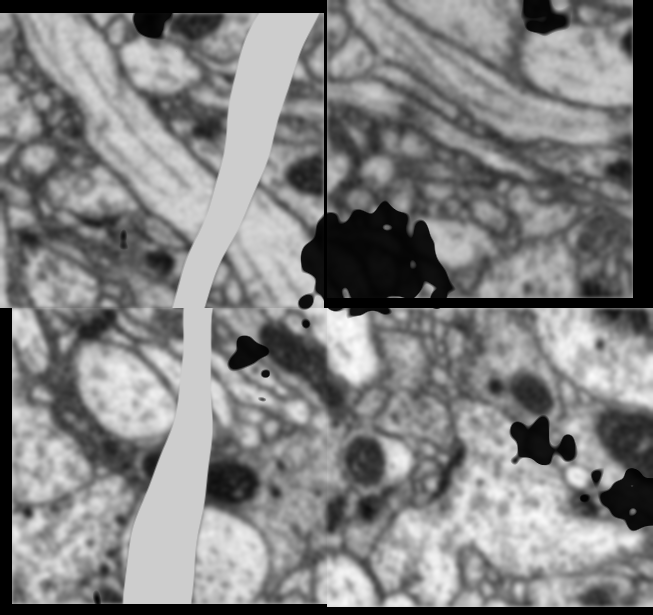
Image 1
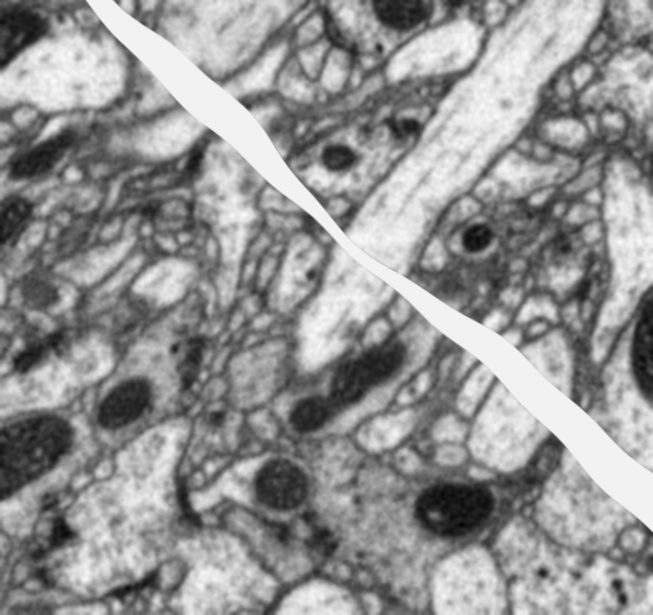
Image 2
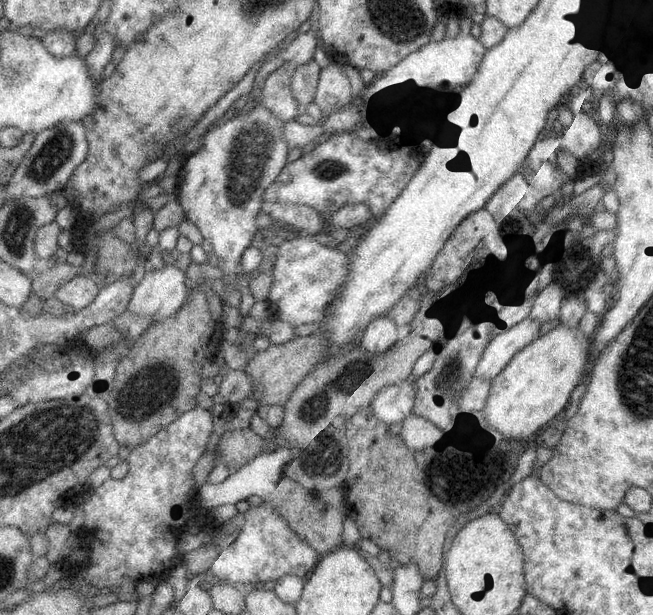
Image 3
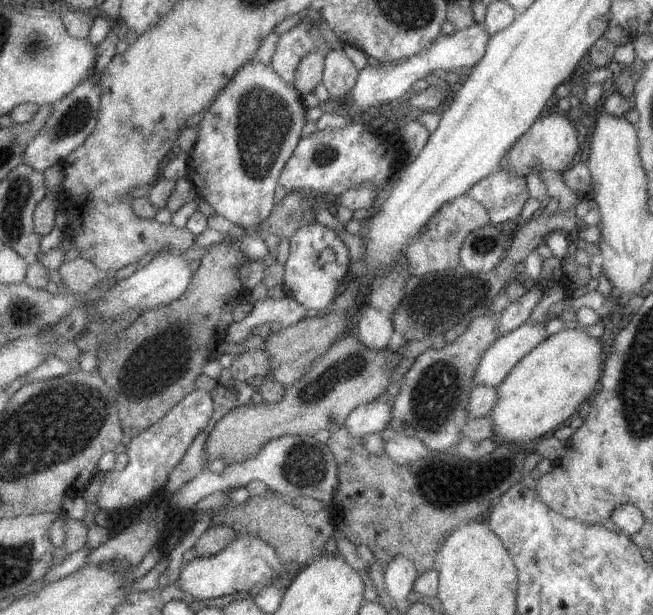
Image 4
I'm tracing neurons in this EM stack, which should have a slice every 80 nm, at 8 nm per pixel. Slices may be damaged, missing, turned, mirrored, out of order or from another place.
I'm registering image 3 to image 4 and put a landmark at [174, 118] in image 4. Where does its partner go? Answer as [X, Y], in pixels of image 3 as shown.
[162, 143]

